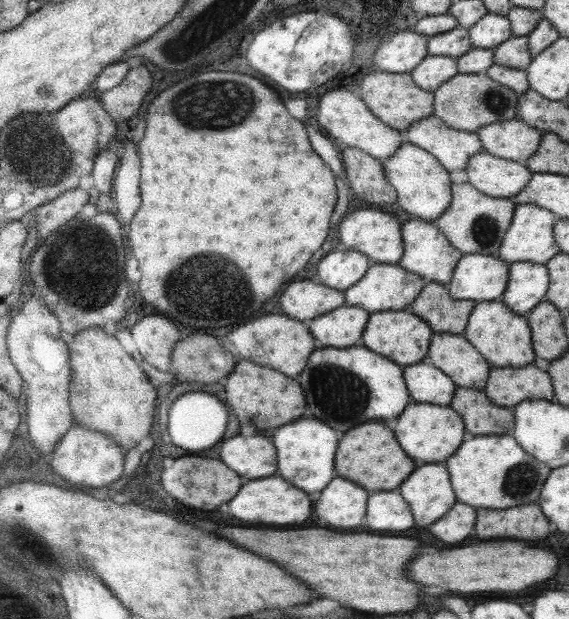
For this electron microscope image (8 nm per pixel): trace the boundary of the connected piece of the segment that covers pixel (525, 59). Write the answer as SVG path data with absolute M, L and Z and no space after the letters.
M512 36L498 47L493 48L493 64L510 69L526 70L531 62L526 36Z

